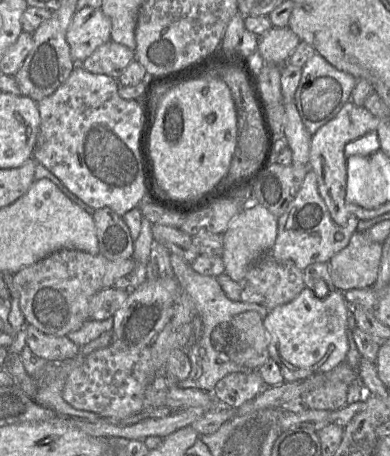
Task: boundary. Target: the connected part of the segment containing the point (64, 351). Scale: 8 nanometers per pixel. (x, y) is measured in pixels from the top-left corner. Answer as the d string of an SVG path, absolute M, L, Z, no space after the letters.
M26 324L25 330L31 351L48 362L72 359L80 353L80 348L67 336L48 335L30 324Z

